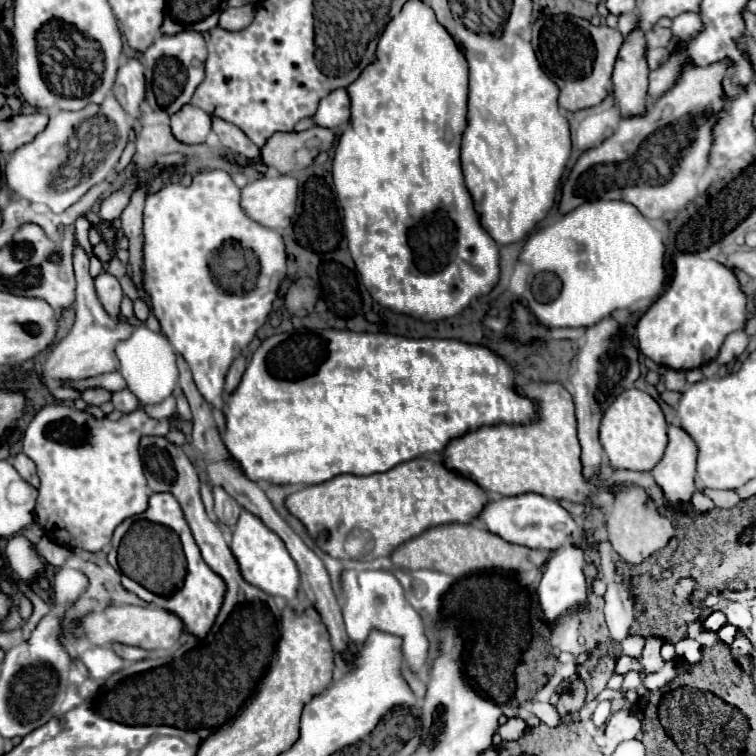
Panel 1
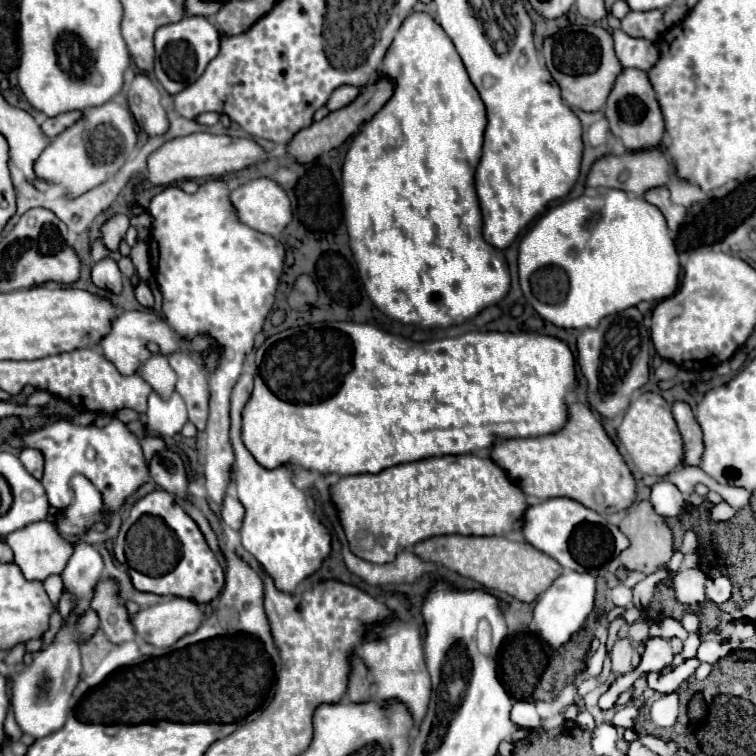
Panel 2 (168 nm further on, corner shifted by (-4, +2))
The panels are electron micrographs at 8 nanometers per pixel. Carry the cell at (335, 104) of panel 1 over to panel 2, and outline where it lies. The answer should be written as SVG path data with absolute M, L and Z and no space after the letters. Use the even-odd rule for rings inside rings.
M342 85L342 87L338 87L338 89L332 93L332 97L328 99L326 107L328 107L330 111L342 109L342 107L344 107L344 105L348 105L350 101L354 101L358 93L360 93L360 89L358 89L358 87L354 87L354 85Z

